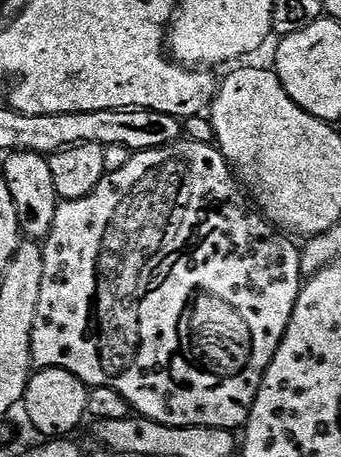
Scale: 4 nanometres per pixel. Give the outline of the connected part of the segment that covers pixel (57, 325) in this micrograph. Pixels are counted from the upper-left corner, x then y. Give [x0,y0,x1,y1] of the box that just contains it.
[31,137,303,429]

